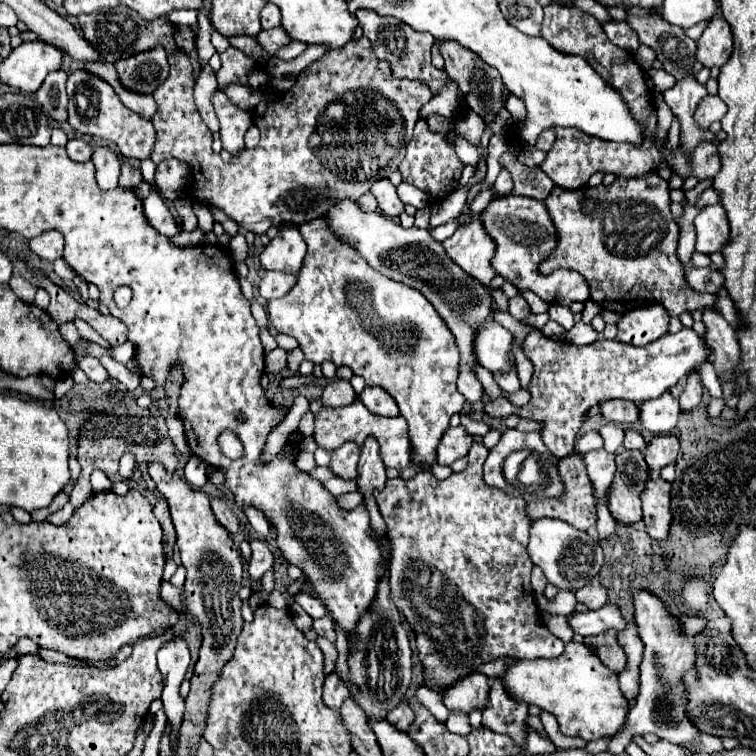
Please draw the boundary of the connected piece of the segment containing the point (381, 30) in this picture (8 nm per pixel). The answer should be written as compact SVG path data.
M358 10L356 16L360 20L364 36L368 40L372 40L370 44L372 44L372 50L378 56L378 60L390 62L392 76L420 80L430 88L430 92L434 96L440 94L440 90L448 84L448 74L444 70L434 68L434 64L430 60L430 48L434 44L434 38L428 36L428 32L416 32L416 30L408 28L408 24L400 24L396 18L384 18L384 16L378 16L376 12L368 12L368 10Z

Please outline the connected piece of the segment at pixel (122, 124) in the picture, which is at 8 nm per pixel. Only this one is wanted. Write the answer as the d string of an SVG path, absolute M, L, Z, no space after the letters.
M76 70L68 76L68 124L86 136L96 136L102 140L108 140L118 146L118 152L126 158L148 158L152 152L152 144L156 140L154 126L148 118L138 116L130 108L126 108L120 98L116 96L114 88L100 80L94 74L88 74L84 70Z

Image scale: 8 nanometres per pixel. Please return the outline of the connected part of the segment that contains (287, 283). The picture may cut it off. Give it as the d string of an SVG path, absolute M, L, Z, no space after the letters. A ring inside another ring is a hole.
M264 272L262 282L260 282L260 296L264 300L272 300L272 298L282 298L286 296L292 286L296 284L296 276L294 274L284 274L284 272Z

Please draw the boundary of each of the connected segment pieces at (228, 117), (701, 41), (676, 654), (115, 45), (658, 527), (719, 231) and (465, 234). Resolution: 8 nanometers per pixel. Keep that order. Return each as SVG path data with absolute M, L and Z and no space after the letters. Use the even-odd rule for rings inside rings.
M216 90L212 104L220 120L220 140L224 148L236 156L244 148L244 134L250 128L250 114L234 106L222 90Z
M714 16L698 38L698 62L702 66L722 66L732 54L732 30L722 16Z
M640 590L634 594L634 608L636 608L636 626L638 634L644 642L644 658L640 662L640 694L630 708L628 726L618 730L614 740L608 746L608 752L622 754L628 742L632 740L632 734L644 734L652 732L658 738L666 738L672 744L682 742L696 742L700 732L694 728L694 724L686 718L686 700L680 698L684 694L682 686L682 674L694 666L694 646L686 636L682 636L678 622L670 616L670 612L664 608L664 604L652 596L646 590Z
M122 4L112 8L112 10L80 14L78 24L80 24L80 30L82 30L84 38L90 40L90 44L102 54L102 58L106 62L116 62L118 58L128 58L132 54L146 52L146 50L154 48L156 44L174 46L174 38L172 38L174 26L166 16L160 16L160 18L148 22L148 20L140 18L138 12L132 12L132 8L122 6Z
M650 476L640 494L646 532L656 540L666 540L670 528L670 484L660 476Z
M720 204L704 206L696 216L696 232L698 232L698 242L696 242L698 252L704 254L720 252L722 246L728 242L730 234L724 208Z
M474 218L470 224L460 226L456 234L442 242L448 256L474 280L480 280L480 284L490 284L490 280L496 276L490 260L496 252L496 244L492 238L484 232L482 222Z

